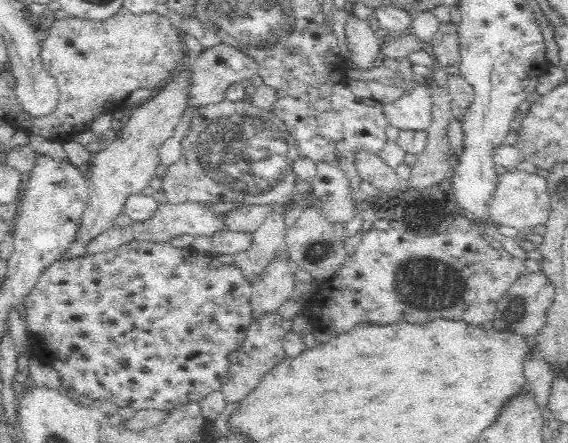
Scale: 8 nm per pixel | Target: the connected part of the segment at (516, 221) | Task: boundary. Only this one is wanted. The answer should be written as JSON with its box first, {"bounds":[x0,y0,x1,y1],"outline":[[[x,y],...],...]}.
{"bounds":[491,169,552,231],"outline":[[[514,169],[500,176],[500,184],[491,204],[491,213],[498,224],[511,226],[519,231],[530,226],[535,228],[545,224],[551,210],[552,191],[548,178],[538,175],[535,170],[527,172]]]}

